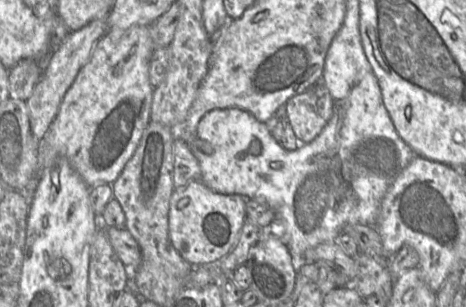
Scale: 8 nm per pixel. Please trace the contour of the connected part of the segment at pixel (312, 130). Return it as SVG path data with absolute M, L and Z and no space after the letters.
M322 81L288 99L285 106L286 122L291 125L299 144L313 141L333 114L333 99Z

